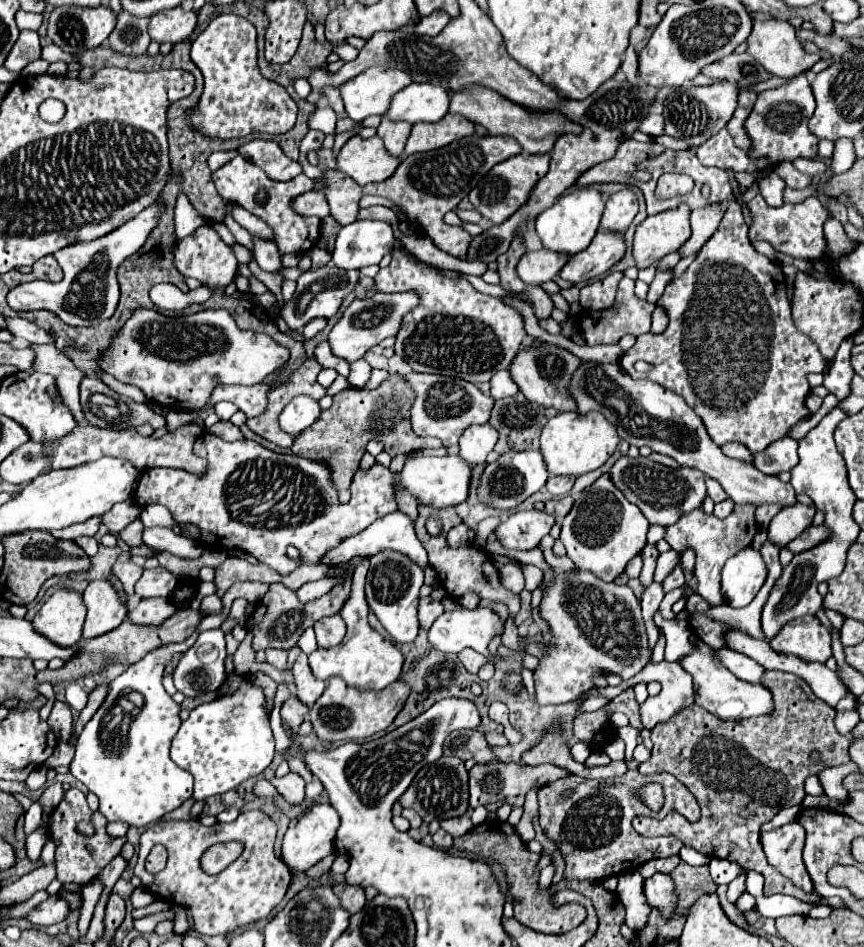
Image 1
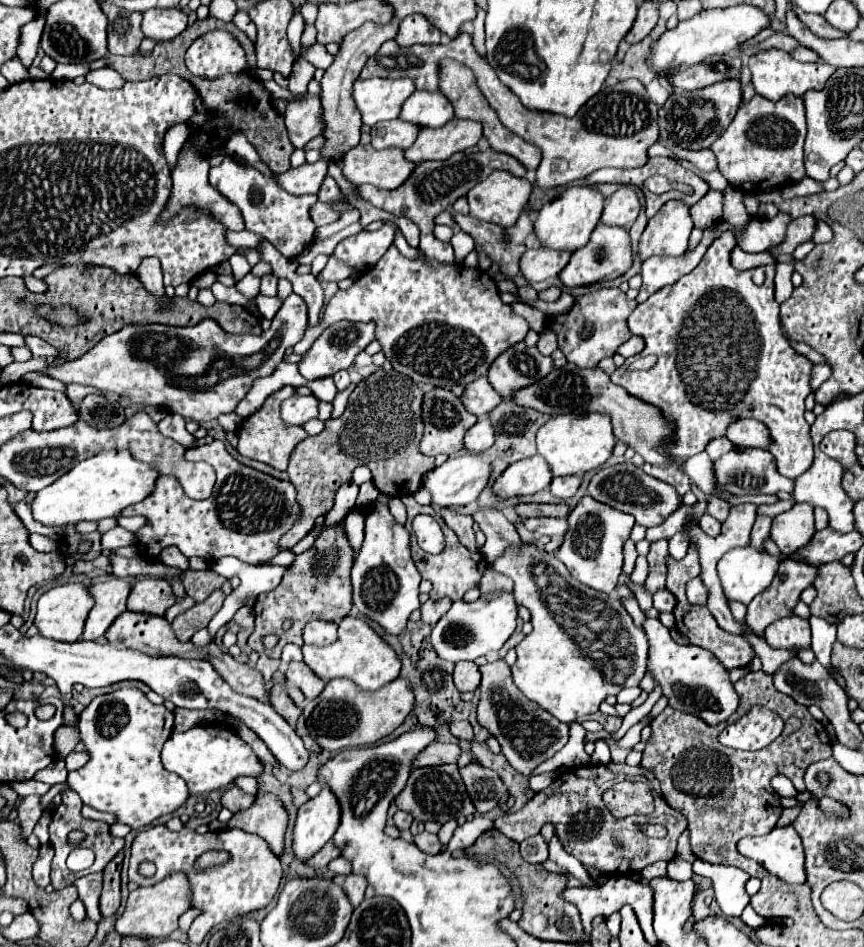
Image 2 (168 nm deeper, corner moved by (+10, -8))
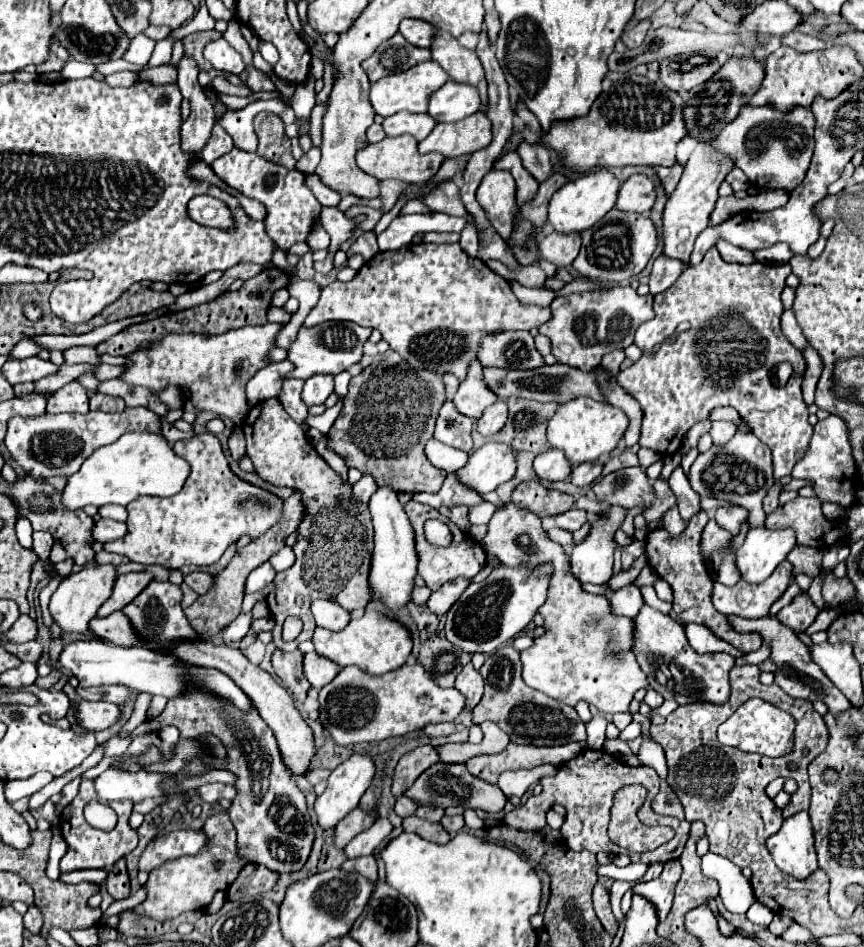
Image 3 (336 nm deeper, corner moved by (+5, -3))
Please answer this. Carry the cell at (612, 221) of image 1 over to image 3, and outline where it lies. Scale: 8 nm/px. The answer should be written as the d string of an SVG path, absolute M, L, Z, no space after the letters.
M633 174L627 182L621 184L615 208L623 212L637 212L647 216L653 202L655 202L653 182L643 174Z

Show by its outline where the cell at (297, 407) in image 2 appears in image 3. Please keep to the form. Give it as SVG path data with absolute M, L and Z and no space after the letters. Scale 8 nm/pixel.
M313 376L309 380L305 380L305 388L301 394L301 400L305 402L305 406L319 406L325 404L325 400L329 398L329 394L333 392L333 376Z

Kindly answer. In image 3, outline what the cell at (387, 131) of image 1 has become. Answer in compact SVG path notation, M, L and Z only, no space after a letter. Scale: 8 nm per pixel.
M397 112L383 120L383 130L387 136L401 136L411 134L417 142L427 138L429 132L435 128L435 120L429 114L411 114L411 112Z

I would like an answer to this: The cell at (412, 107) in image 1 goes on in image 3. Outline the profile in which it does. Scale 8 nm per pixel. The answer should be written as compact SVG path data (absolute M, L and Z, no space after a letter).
M449 80L429 96L427 114L435 122L459 122L479 108L481 100L473 86Z

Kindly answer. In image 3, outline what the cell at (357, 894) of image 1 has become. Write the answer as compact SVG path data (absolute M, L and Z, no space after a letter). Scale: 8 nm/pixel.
M373 856L357 858L357 860L353 860L353 864L355 864L355 872L359 872L361 876L365 876L371 882L377 880L377 862Z

